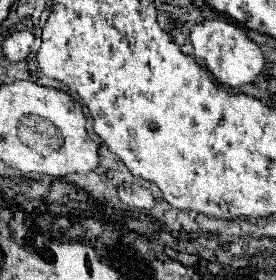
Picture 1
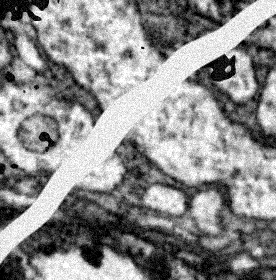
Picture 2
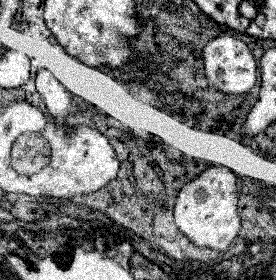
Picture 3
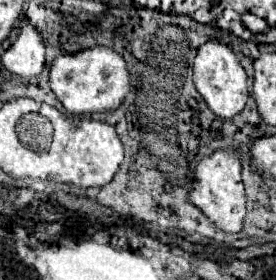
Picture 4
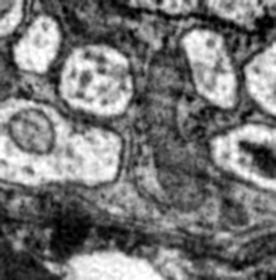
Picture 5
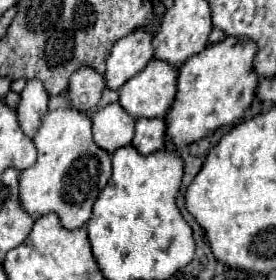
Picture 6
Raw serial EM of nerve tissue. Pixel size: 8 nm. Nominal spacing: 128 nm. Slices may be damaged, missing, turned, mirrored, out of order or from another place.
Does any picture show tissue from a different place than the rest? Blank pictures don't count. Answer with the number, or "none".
6

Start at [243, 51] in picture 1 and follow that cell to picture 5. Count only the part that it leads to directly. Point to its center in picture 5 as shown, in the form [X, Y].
[215, 77]

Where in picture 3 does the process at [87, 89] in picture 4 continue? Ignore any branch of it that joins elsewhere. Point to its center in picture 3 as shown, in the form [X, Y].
[59, 100]

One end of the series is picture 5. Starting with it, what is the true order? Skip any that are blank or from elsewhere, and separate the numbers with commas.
5, 4, 3, 2, 1

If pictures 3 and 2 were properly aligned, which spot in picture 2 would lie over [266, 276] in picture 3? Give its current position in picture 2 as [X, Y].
[268, 275]

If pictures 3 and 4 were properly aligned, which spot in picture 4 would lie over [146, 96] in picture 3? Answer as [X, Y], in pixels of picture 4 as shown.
[142, 106]

